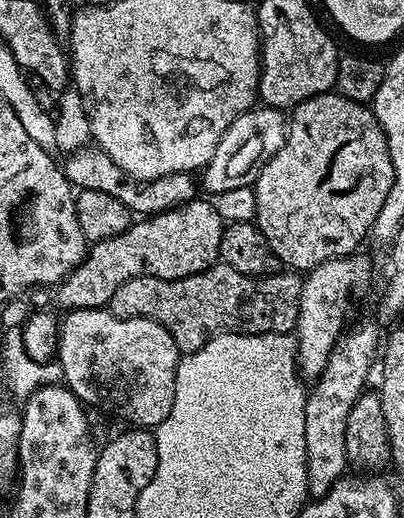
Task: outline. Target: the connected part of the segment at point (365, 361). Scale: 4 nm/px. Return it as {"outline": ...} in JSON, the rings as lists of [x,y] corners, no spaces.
{"outline":[[[360,324],[356,329],[345,331],[334,346],[326,366],[320,376],[315,377],[308,392],[306,402],[306,474],[308,475],[308,495],[315,498],[325,496],[345,475],[349,467],[346,454],[346,414],[350,406],[358,402],[360,393],[365,391],[368,371],[372,359],[377,359],[382,344],[382,334],[372,324]]]}

